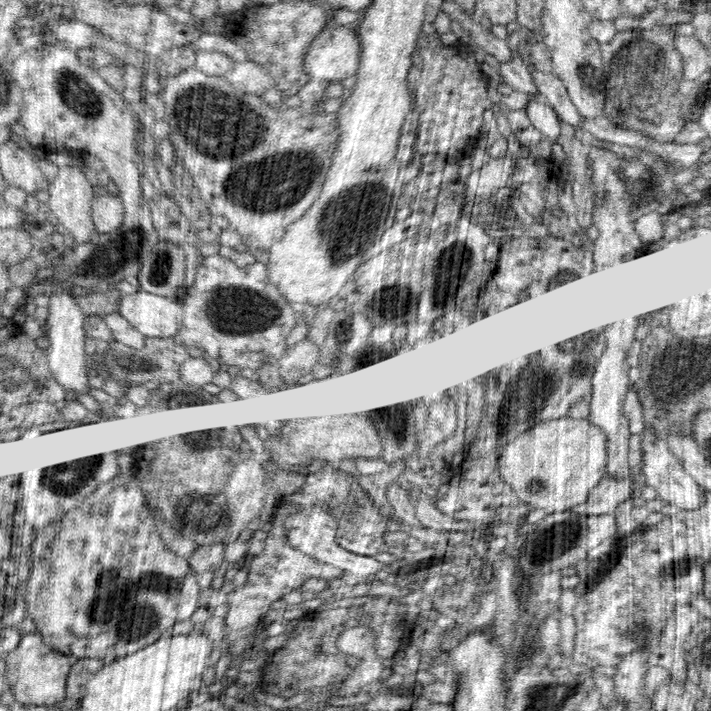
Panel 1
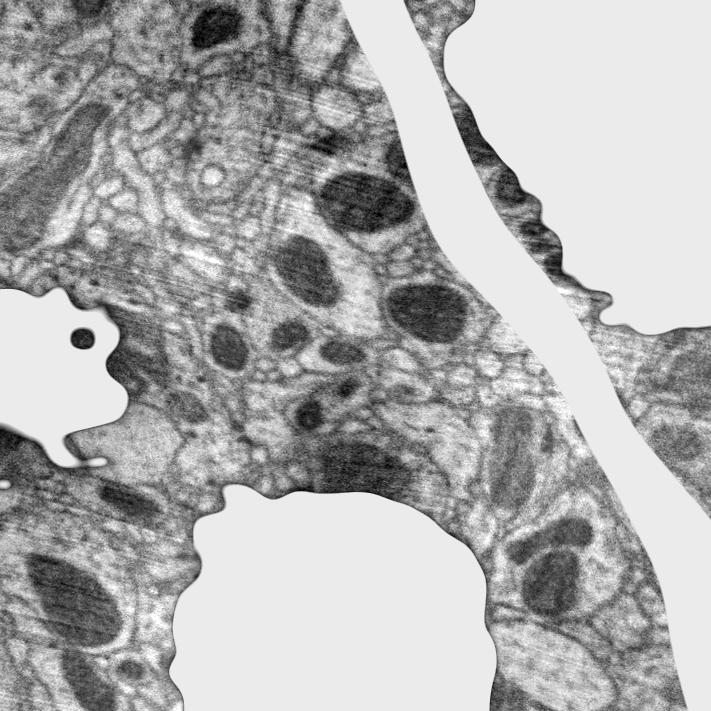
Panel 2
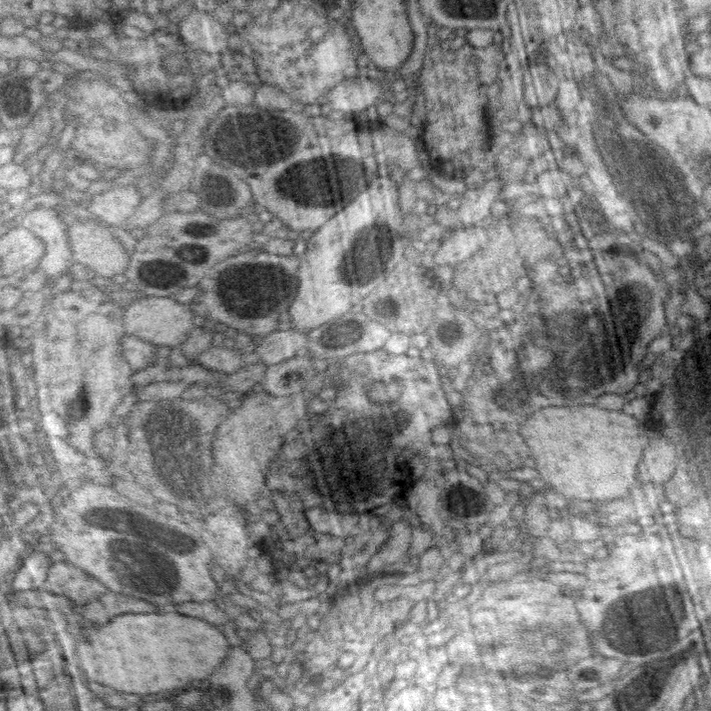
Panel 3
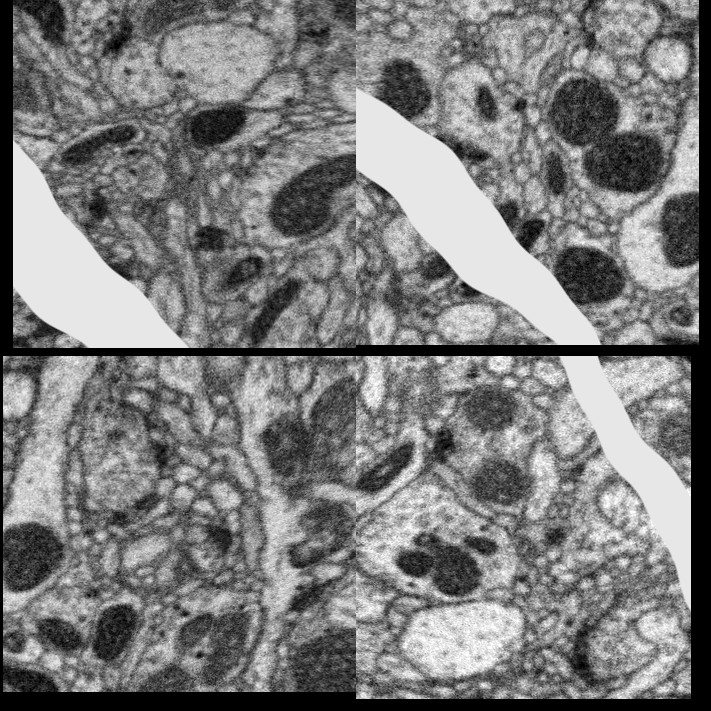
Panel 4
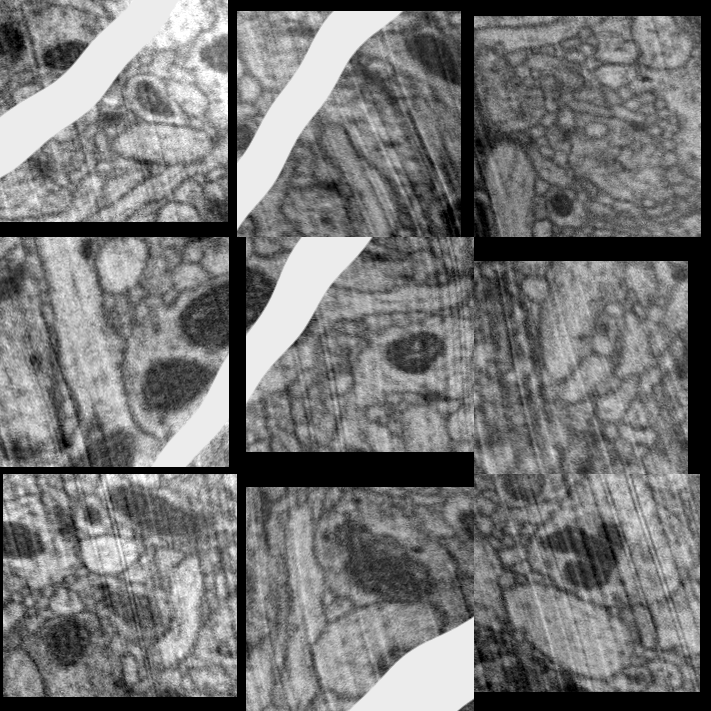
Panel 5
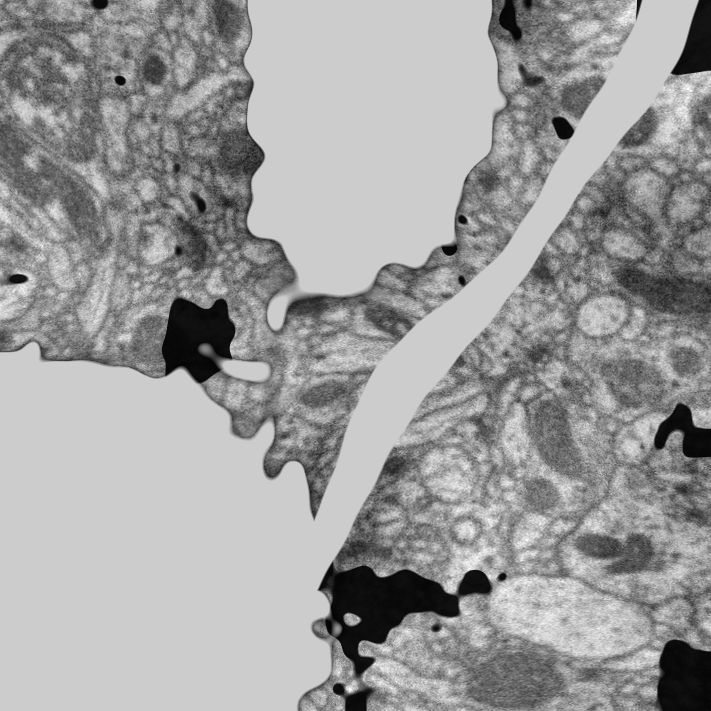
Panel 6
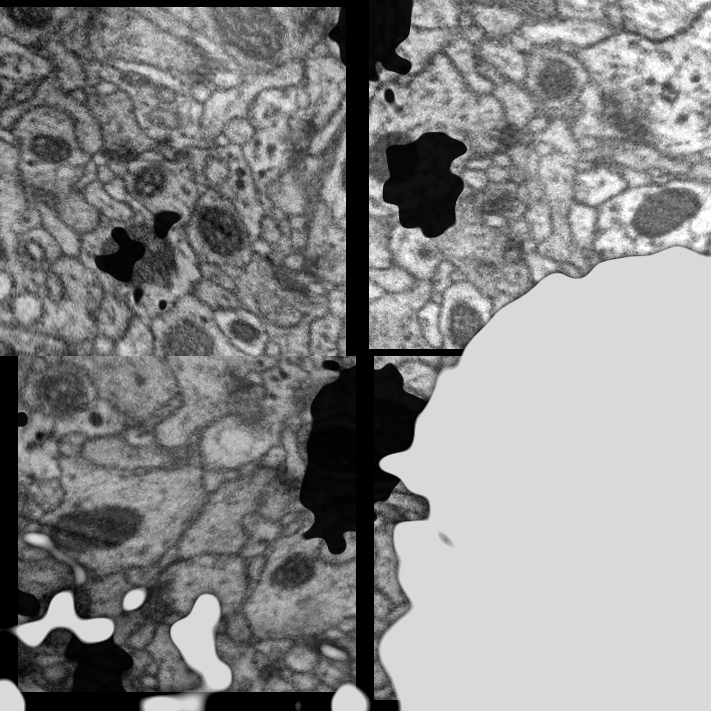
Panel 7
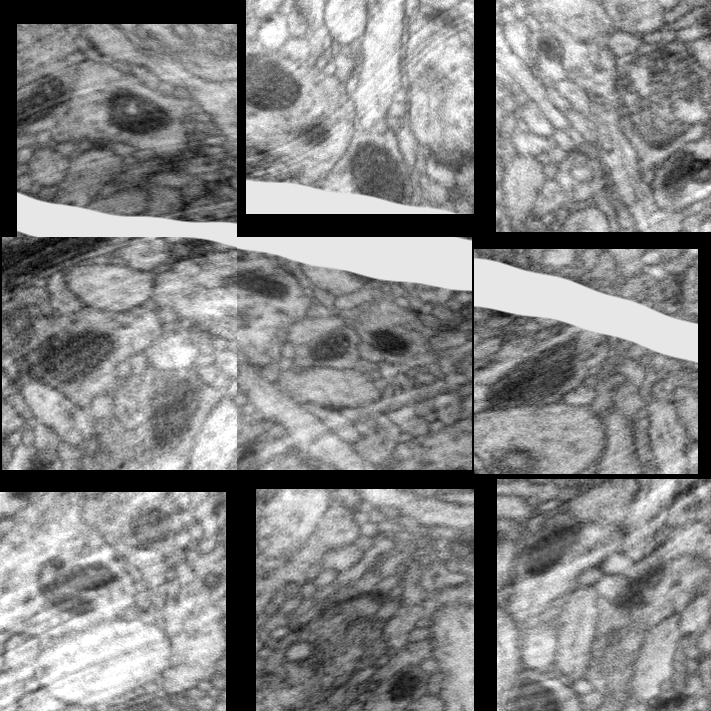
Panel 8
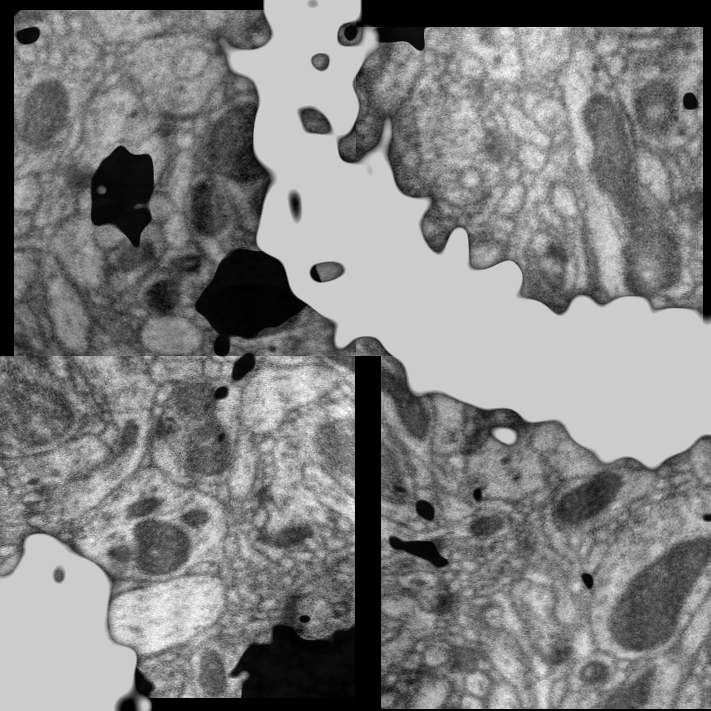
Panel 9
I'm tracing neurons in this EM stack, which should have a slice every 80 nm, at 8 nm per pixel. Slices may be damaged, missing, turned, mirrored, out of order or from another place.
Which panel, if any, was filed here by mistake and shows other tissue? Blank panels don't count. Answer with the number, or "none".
7

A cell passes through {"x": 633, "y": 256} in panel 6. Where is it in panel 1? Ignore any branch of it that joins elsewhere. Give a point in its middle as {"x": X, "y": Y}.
{"x": 107, "y": 213}

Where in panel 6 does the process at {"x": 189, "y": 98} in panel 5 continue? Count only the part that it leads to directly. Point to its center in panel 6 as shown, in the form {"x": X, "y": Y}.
{"x": 397, "y": 301}

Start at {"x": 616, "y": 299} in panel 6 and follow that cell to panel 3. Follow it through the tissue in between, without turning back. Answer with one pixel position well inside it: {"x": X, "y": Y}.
{"x": 157, "y": 320}

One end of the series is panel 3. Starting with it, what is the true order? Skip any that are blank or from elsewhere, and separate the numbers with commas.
3, 2, 9, 4, 1, 5, 8, 6

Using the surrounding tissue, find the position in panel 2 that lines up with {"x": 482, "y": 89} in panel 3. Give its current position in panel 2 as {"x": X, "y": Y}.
{"x": 203, "y": 118}

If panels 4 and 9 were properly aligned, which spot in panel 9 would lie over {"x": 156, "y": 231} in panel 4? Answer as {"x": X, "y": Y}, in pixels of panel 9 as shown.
{"x": 499, "y": 626}

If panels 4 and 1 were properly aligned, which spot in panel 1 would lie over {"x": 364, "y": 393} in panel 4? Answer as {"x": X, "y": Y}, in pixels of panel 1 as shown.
{"x": 58, "y": 360}

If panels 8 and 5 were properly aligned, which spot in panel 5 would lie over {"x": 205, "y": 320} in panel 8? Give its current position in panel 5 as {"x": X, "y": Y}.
{"x": 46, "y": 579}

